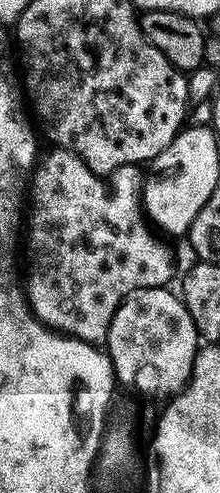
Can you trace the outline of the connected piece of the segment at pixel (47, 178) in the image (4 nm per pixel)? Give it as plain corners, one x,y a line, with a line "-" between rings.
61,147
51,148
51,153
44,157
44,165
46,161
46,174
38,181
38,186
34,189
34,210
29,210
28,213
28,229
30,225
30,261
34,266
30,269
30,278
25,278
24,288
26,290
27,298
30,302
31,309
37,314
38,318
50,326
51,329
68,337
77,337
80,341
88,341
91,343
105,342
109,335
109,325
112,323
113,316
121,307
122,301
132,291
137,288
160,288
162,286
169,286
171,283
170,276
174,273
174,265
170,262
169,253
161,249
152,238
146,234
146,229
142,220
142,213
140,210
140,173
134,167
127,167
115,174
112,179
107,179
105,176
96,174
86,166
82,160
71,153
68,149

